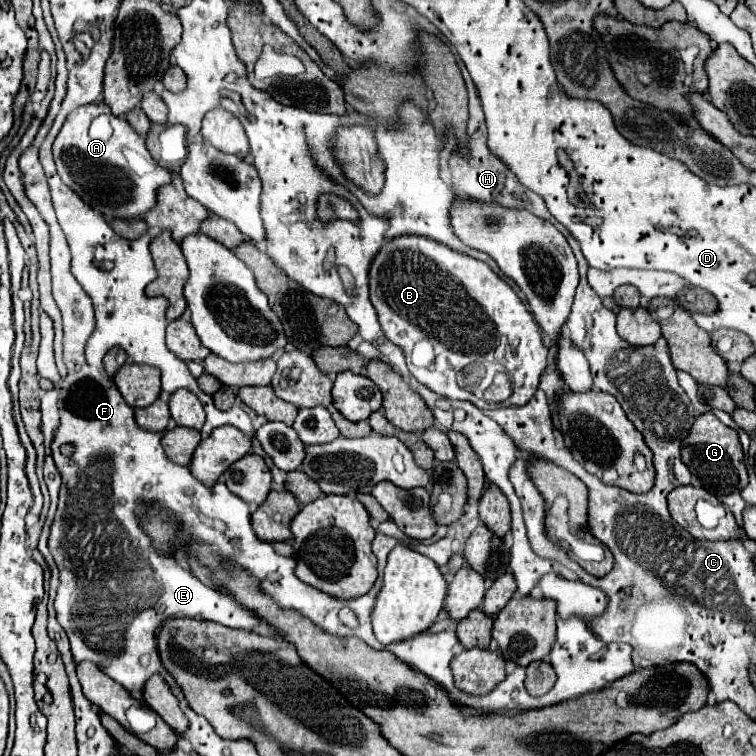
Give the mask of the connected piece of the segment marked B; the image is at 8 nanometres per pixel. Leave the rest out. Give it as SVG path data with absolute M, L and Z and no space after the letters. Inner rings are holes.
M401 235L387 241L369 267L369 297L379 315L379 323L385 335L403 349L407 367L411 375L433 393L447 397L447 399L467 399L479 409L499 409L499 407L513 407L525 405L537 391L539 377L547 367L547 347L543 345L539 325L535 317L527 311L521 303L517 293L497 277L483 261L471 259L461 255L447 245L435 243L431 239L419 235ZM499 345L505 345L505 355L501 363L511 375L513 393L503 403L489 403L485 399L475 397L473 393L461 389L457 385L457 375L463 371L465 365L473 363L475 357L493 355Z

